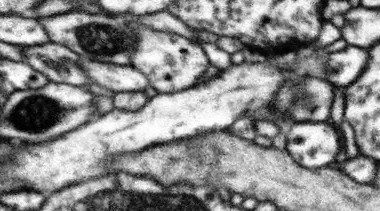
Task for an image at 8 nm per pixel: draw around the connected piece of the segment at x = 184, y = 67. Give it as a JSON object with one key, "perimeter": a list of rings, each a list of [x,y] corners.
{"perimeter":[[[139,22],[128,25],[138,37],[136,48],[129,57],[129,64],[143,72],[149,80],[149,86],[155,88],[158,93],[178,92],[194,86],[211,65],[201,46],[184,36],[154,30]]]}

